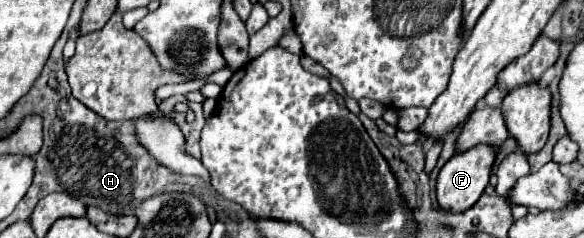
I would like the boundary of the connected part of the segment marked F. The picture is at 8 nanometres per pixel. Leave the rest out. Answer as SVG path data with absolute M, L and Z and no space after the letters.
M473 147L471 151L453 155L443 165L443 169L439 171L439 177L437 177L439 207L449 211L449 213L461 213L461 211L473 207L477 203L477 199L481 197L483 189L489 183L489 173L491 173L493 159L495 159L495 151L487 151L487 147Z

